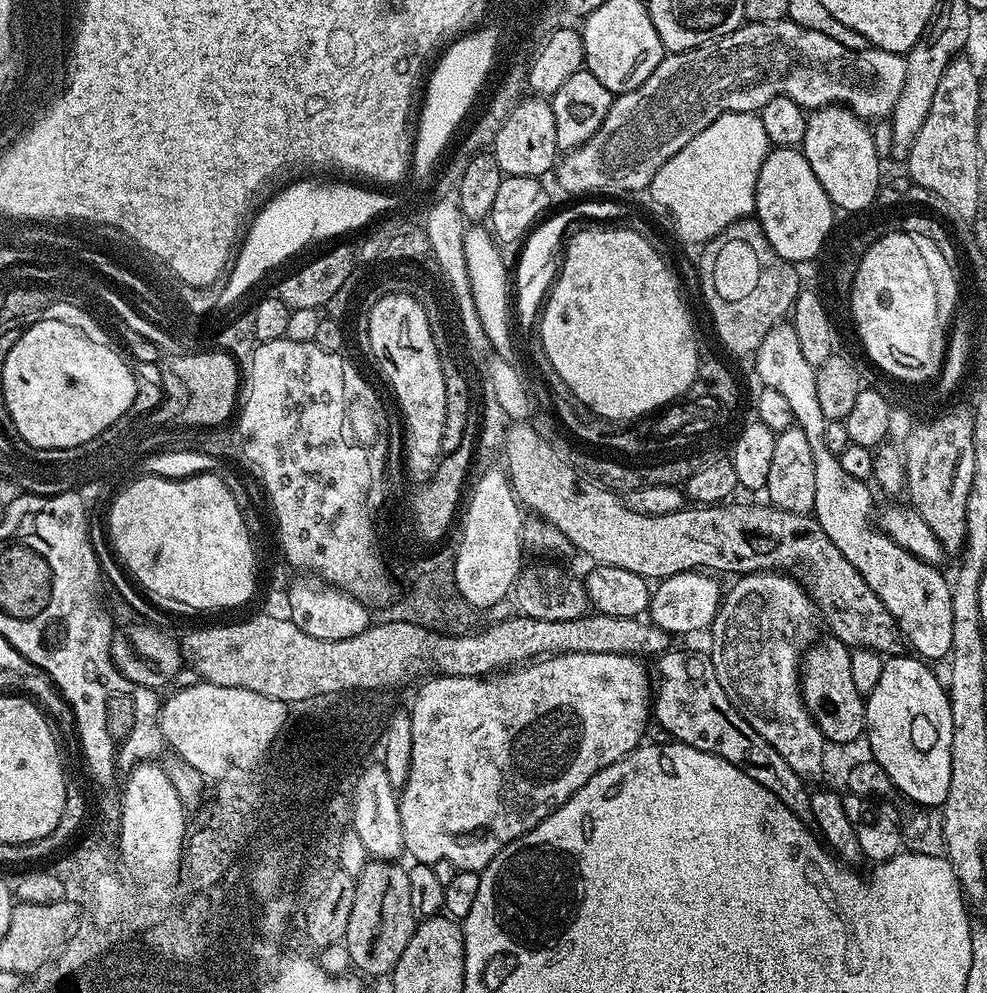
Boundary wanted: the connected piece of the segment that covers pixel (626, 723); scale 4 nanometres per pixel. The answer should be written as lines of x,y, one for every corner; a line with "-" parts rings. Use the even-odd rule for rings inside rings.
568,652
564,655
554,655
550,660
541,660
539,662
529,663
523,667
517,676
510,676
506,680
500,680
497,684
492,684
487,688
483,683
483,679
466,679
458,676
442,676
433,675
432,680
427,681
427,687
423,687
423,692
414,694
410,702
410,709
412,713
412,721
410,722
410,734
412,735
412,749
410,750
408,777
403,781
400,790
404,796
403,802
403,817
398,822
400,826
400,834
404,839
404,851
413,861
426,865
434,865
439,860
445,860
455,866
457,870
466,872
483,872
490,861
510,842
517,840
522,834
526,834
534,826
538,826
538,822
542,822
554,810
558,810
568,801
568,799
578,790
582,790
582,786
586,786
586,782
590,782
590,778
594,778
594,774
598,774
602,770
606,770
606,766
610,766
614,762
618,762
624,756
629,756
631,752
635,752
640,747
642,741
645,739
644,731
648,728
648,720
650,724
650,717
654,712
654,686
648,681
648,672
639,664
641,662
635,655
624,655
622,653
576,653

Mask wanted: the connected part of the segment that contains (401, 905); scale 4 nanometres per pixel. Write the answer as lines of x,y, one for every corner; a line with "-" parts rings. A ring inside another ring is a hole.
377,858
369,859
368,862
369,864
360,873
357,871
354,876
356,889
354,890
354,900
350,906
348,921
344,928
342,947
348,951
353,966
357,968
353,969
357,973
363,974
365,977
387,977
398,962
398,958
402,956
402,950
406,948
406,942
412,937
412,931
416,928
418,918
410,906
410,882
405,865
394,860

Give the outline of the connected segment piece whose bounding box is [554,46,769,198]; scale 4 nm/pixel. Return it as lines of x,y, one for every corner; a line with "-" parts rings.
702,46
690,51
669,53
634,91
619,93
612,101
602,126
594,135
575,149
563,155
554,172
559,188
572,198
587,196
622,196
640,190
649,189
656,172
688,144
708,125
712,125
720,116
730,113
754,112
768,101
769,93
750,90
734,90
723,94
722,84
718,80
708,80
709,47

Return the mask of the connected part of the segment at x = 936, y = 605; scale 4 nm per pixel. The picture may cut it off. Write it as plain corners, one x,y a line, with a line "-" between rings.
856,532
848,540
847,551
858,574
878,594
882,606
900,627
900,634
910,645
911,651
925,661
940,660
952,651
951,590
949,581
939,567
920,560
914,554
894,543
885,534

